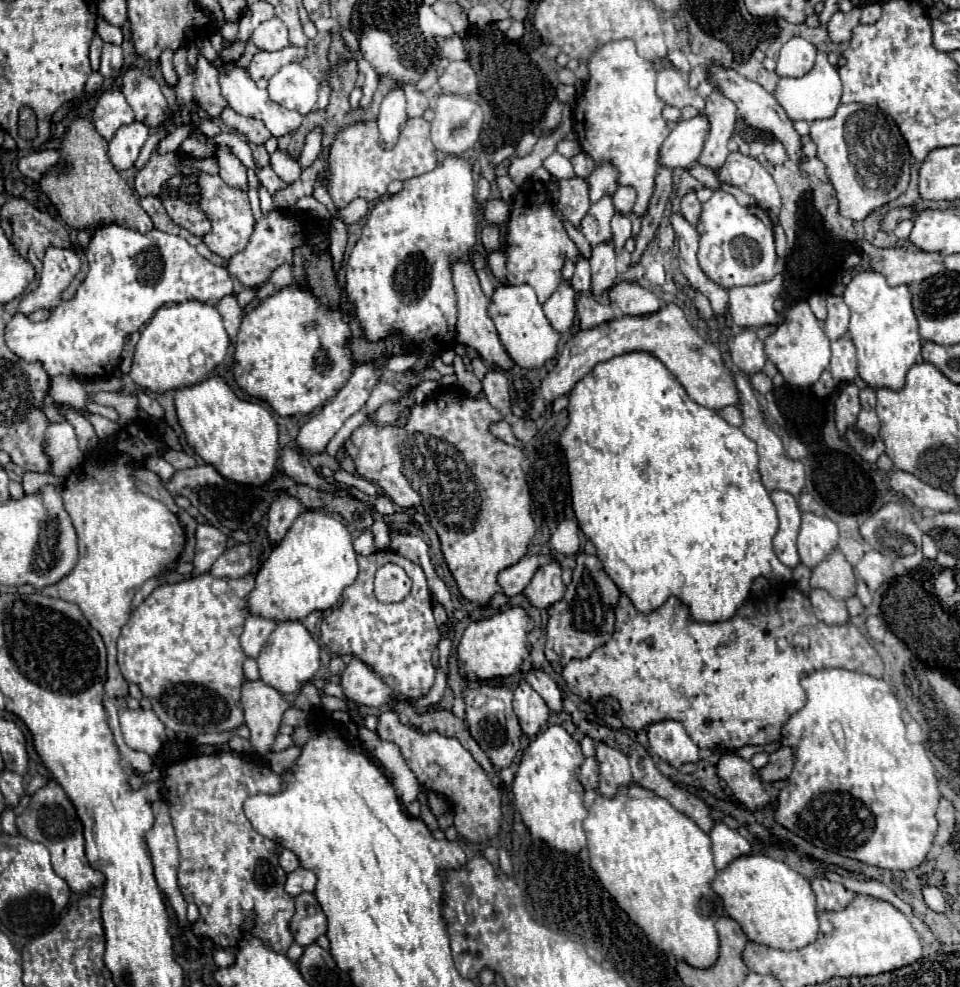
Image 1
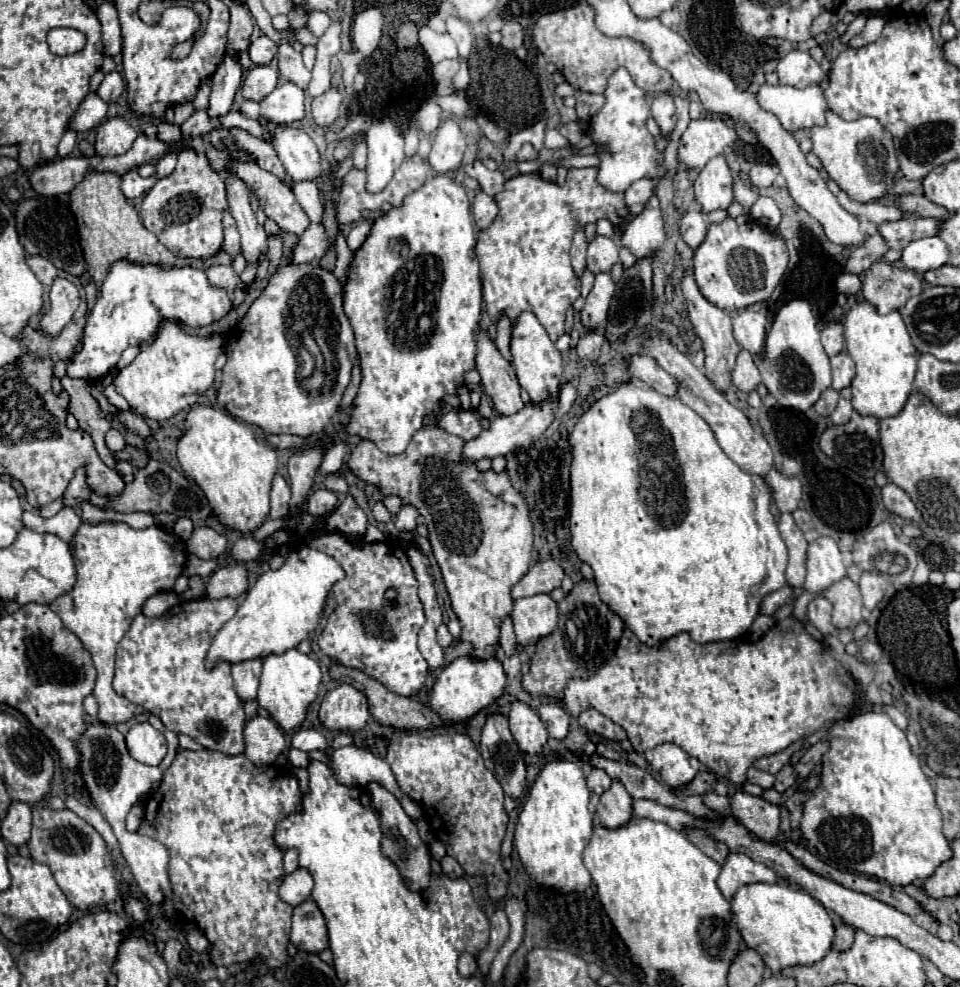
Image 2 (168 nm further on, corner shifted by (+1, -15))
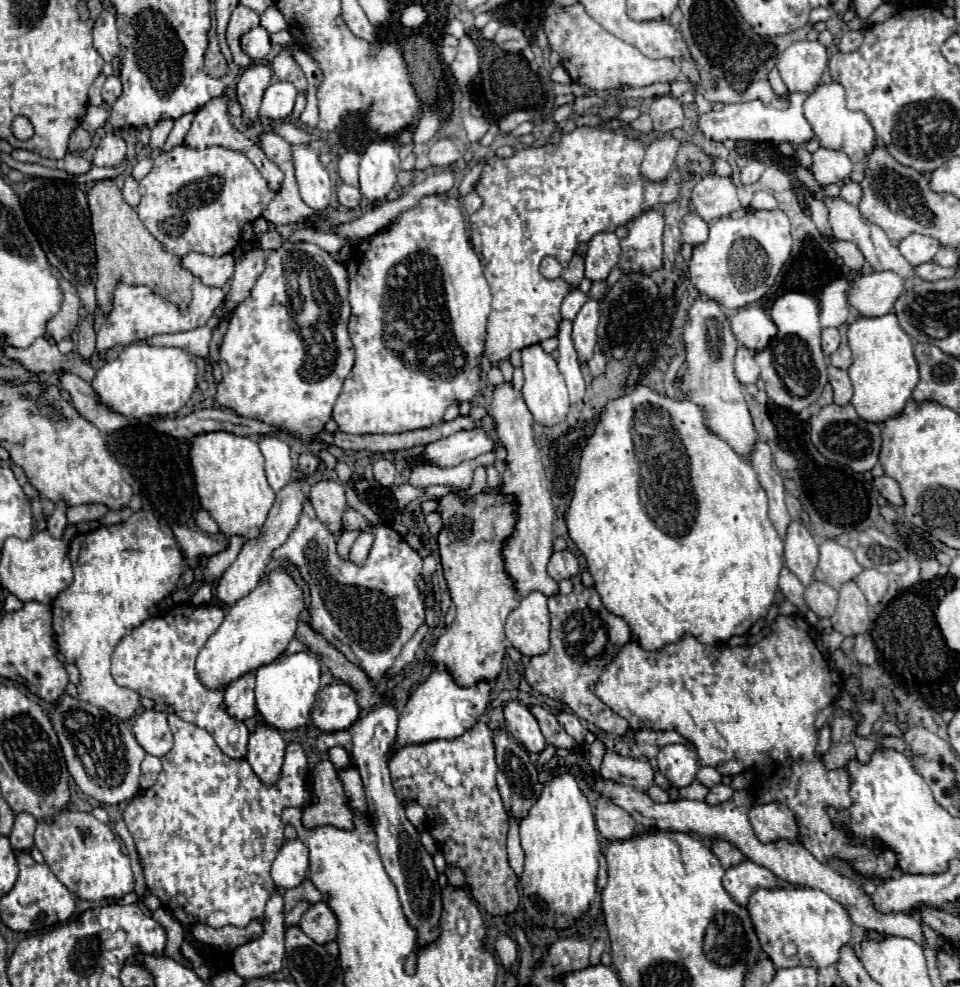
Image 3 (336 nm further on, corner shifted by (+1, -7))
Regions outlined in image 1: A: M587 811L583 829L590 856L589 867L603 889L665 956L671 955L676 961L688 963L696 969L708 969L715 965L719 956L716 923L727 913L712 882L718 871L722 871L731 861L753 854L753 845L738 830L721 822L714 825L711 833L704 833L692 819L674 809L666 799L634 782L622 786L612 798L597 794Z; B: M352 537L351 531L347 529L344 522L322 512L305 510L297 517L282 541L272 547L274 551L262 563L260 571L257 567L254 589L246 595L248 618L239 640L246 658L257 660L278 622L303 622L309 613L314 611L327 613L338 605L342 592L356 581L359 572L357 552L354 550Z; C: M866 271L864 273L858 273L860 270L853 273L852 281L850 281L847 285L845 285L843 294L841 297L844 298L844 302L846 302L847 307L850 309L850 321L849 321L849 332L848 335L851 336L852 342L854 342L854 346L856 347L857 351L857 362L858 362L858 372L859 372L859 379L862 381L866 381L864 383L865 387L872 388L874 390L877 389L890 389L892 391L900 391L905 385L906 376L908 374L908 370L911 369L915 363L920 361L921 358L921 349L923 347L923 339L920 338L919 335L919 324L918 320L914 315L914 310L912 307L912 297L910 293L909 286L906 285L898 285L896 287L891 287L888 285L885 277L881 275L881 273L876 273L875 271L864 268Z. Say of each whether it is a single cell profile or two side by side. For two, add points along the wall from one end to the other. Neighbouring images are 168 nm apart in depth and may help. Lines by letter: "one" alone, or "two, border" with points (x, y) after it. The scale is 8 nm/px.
A: two, border (709, 834), (713, 864), (717, 871)
B: two, border (248, 614), (253, 613), (277, 622)
C: one

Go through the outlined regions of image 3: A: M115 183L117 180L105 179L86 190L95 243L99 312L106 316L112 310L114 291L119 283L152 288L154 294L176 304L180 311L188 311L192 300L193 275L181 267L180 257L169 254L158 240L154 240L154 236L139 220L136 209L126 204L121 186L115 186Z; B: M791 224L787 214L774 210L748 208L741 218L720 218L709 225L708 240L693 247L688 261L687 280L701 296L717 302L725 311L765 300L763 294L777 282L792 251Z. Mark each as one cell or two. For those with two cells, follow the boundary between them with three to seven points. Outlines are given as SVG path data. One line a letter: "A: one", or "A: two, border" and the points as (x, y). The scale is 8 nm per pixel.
A: one
B: one

